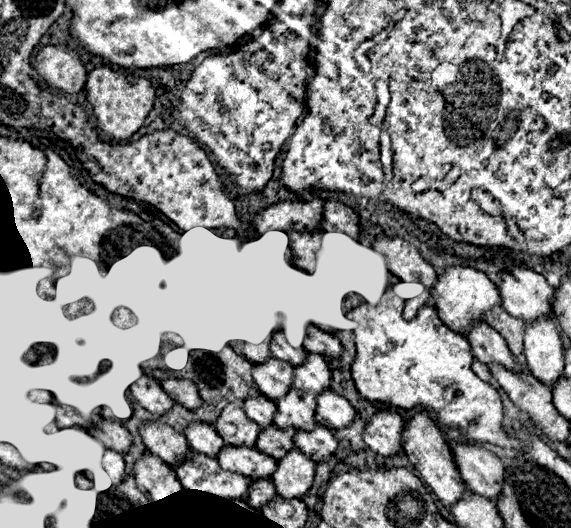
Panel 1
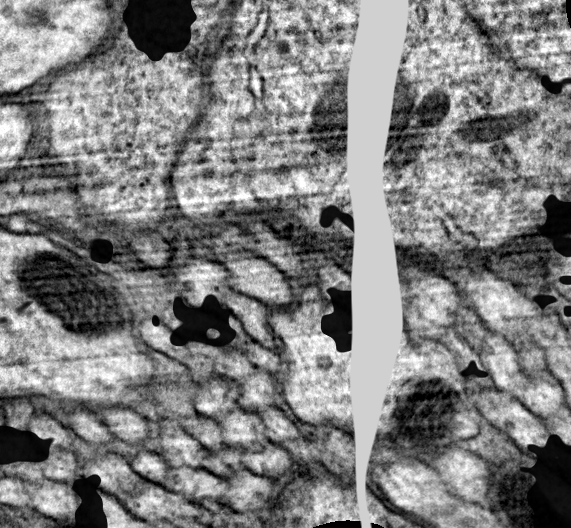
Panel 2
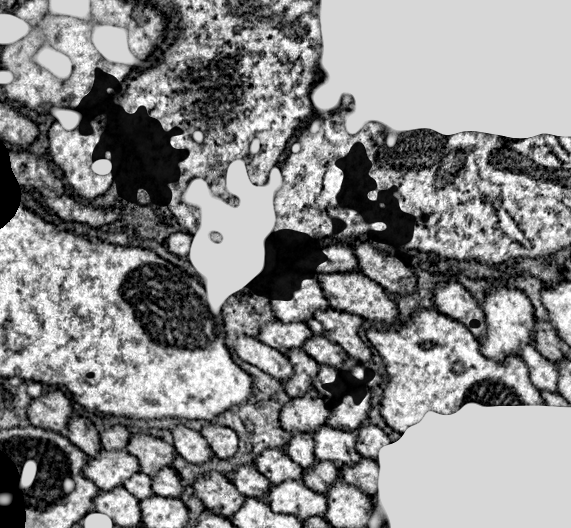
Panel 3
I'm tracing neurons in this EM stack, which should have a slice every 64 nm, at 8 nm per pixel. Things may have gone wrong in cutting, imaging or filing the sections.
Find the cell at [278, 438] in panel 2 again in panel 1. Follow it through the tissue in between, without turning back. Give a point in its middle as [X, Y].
[333, 412]

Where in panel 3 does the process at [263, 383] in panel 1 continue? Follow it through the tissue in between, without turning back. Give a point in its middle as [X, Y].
[304, 414]

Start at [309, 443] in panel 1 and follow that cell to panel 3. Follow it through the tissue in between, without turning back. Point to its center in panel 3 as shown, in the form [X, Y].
[368, 475]

